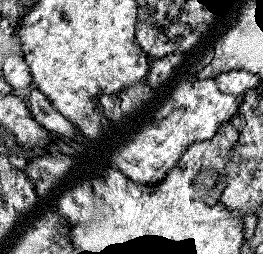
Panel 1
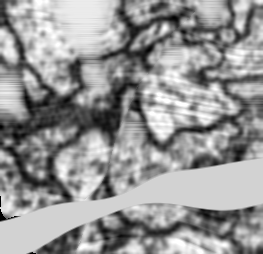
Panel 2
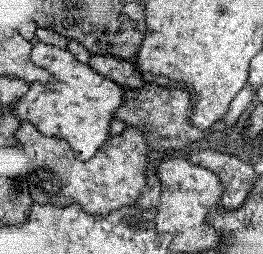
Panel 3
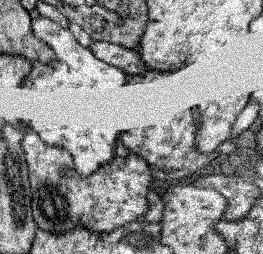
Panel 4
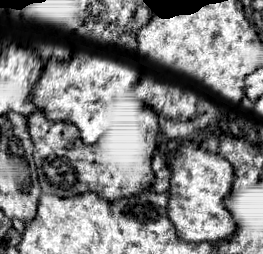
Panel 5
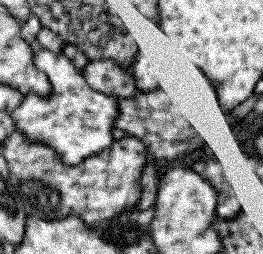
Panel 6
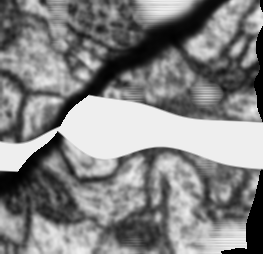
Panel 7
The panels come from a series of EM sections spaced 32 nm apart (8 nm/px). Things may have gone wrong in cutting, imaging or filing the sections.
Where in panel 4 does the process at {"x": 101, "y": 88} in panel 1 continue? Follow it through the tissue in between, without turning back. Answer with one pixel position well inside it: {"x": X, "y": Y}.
{"x": 201, "y": 12}

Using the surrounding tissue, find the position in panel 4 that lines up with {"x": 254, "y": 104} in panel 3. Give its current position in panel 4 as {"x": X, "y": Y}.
{"x": 255, "y": 125}

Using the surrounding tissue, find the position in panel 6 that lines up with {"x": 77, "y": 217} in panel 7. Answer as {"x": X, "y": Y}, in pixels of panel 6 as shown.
{"x": 68, "y": 216}

